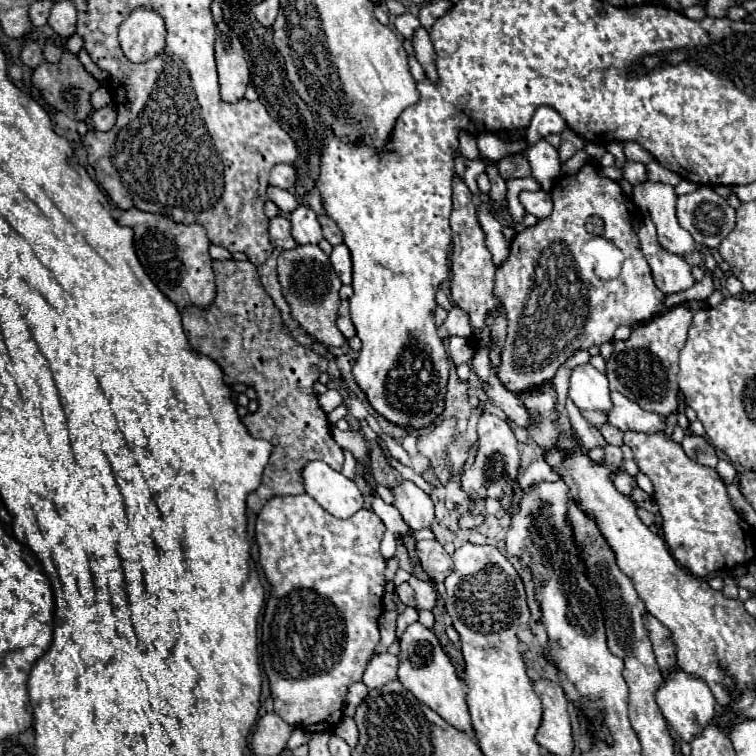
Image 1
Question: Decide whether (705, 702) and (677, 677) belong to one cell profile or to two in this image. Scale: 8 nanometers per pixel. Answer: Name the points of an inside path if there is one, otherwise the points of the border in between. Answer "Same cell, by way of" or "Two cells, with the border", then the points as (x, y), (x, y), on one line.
Same cell, by way of (693, 688)

